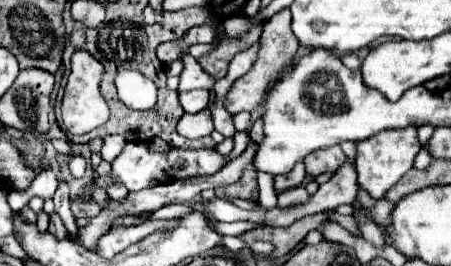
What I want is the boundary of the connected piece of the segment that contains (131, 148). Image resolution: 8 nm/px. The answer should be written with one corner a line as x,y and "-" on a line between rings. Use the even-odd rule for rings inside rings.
126,143
124,151
116,157
112,163
112,177
98,177
90,187
88,193
94,191
96,187
108,189
108,185
116,179
126,185
128,191
140,191
146,187
154,187
166,181
176,181
184,177
198,177
198,175
212,175
224,167
224,157
218,155
214,149
192,149
192,151
182,151
182,149
170,149
168,153
154,153
150,151
144,143

